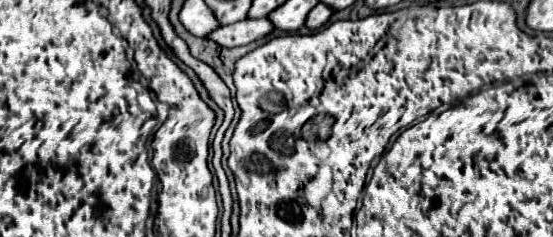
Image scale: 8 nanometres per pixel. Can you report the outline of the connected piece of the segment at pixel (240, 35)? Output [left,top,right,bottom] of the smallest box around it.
[209,19,275,47]

